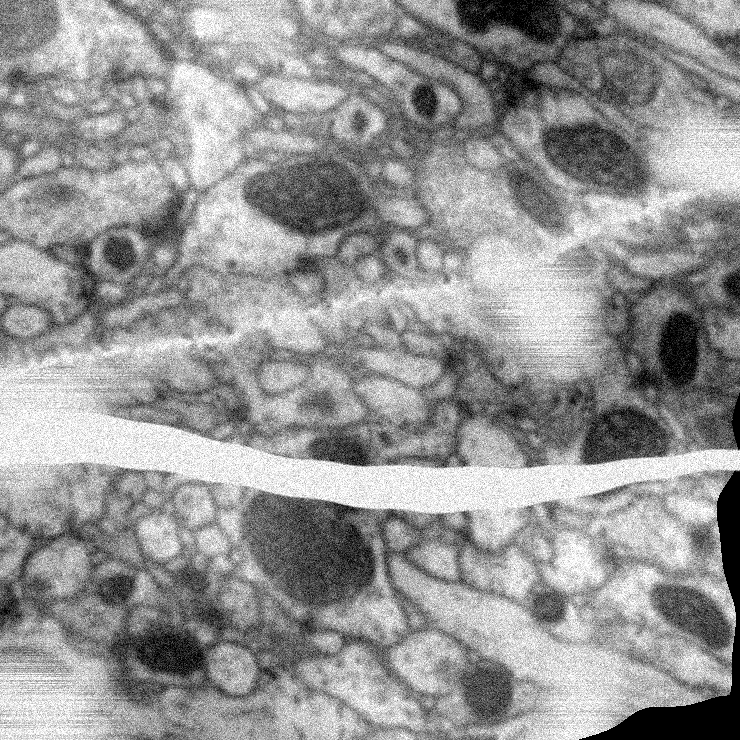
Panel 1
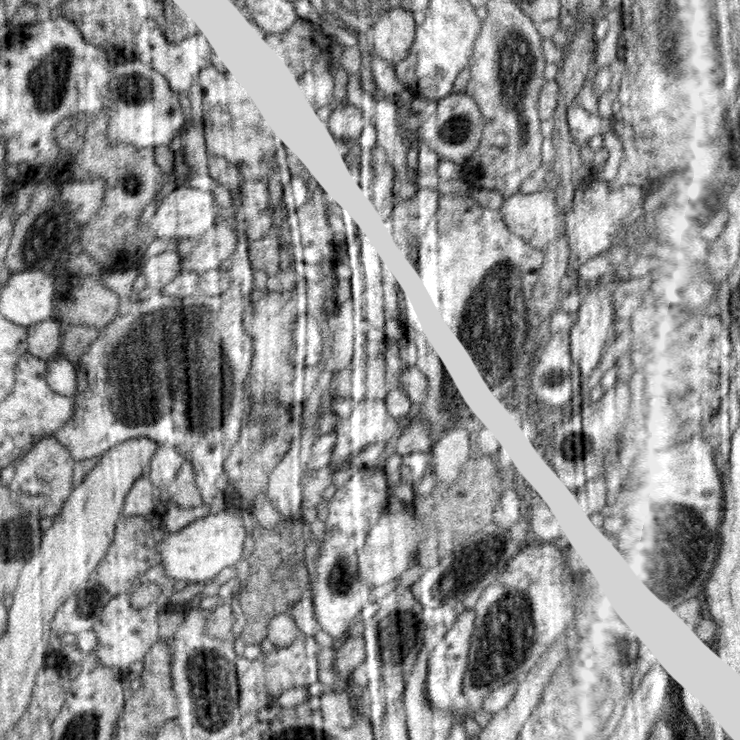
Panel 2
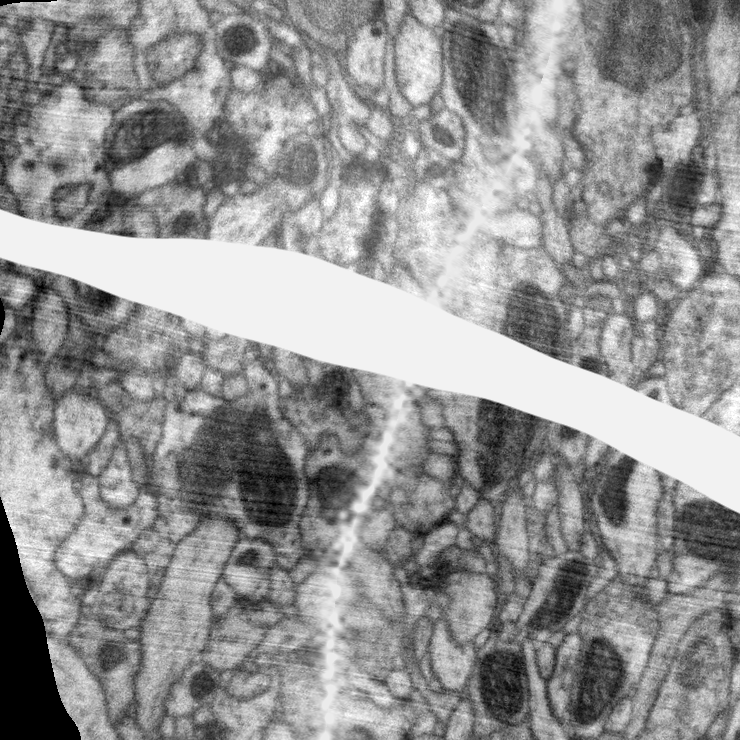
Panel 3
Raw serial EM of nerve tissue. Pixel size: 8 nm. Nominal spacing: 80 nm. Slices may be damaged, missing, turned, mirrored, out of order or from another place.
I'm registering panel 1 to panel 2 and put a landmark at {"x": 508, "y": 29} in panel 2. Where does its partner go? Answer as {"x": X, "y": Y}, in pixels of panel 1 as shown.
{"x": 21, "y": 208}

